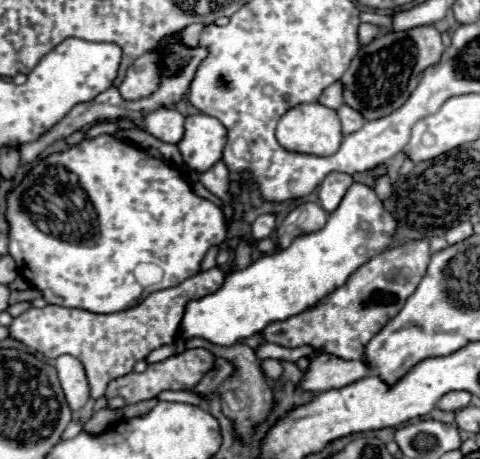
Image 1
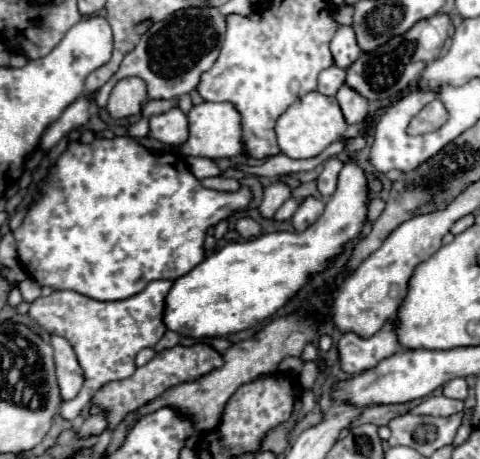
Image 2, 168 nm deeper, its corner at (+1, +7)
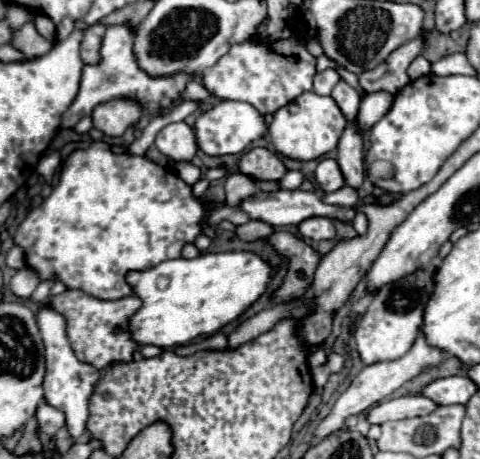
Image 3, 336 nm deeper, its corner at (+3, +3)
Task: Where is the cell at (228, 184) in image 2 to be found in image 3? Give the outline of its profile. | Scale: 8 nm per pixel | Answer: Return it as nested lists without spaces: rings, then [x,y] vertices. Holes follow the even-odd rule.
[[[233,173],[225,181],[225,193],[227,193],[227,203],[237,205],[243,197],[253,195],[257,189],[253,185],[253,179],[243,175],[243,173]]]

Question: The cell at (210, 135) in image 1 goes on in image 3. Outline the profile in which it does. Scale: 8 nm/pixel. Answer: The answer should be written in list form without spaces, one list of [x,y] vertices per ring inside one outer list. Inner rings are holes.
[[[221,101],[219,105],[201,113],[195,121],[197,145],[205,155],[213,155],[213,157],[243,153],[255,139],[263,137],[263,133],[265,133],[265,119],[259,117],[253,105],[241,101]]]

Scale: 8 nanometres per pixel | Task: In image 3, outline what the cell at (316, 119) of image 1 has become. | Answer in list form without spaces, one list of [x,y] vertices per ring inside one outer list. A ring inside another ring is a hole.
[[[307,91],[299,95],[295,101],[291,101],[291,105],[285,105],[273,115],[269,135],[277,153],[295,161],[311,161],[333,151],[345,127],[347,127],[347,119],[343,117],[341,109],[331,97],[321,97],[313,91]]]

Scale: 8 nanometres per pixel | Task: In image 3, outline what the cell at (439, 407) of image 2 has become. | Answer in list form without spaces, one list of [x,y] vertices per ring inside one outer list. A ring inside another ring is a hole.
[[[399,397],[399,399],[381,401],[379,405],[371,407],[367,419],[369,423],[381,425],[385,421],[395,421],[405,417],[423,417],[433,413],[437,407],[439,405],[427,397]]]

